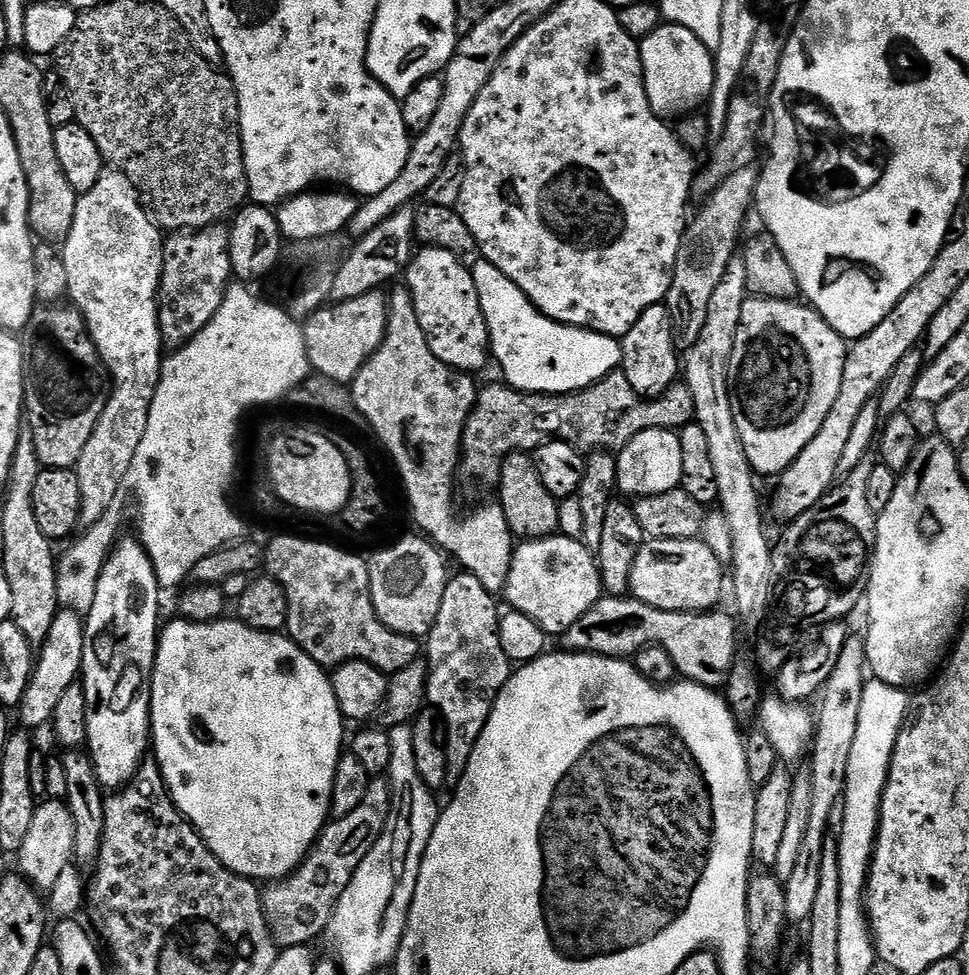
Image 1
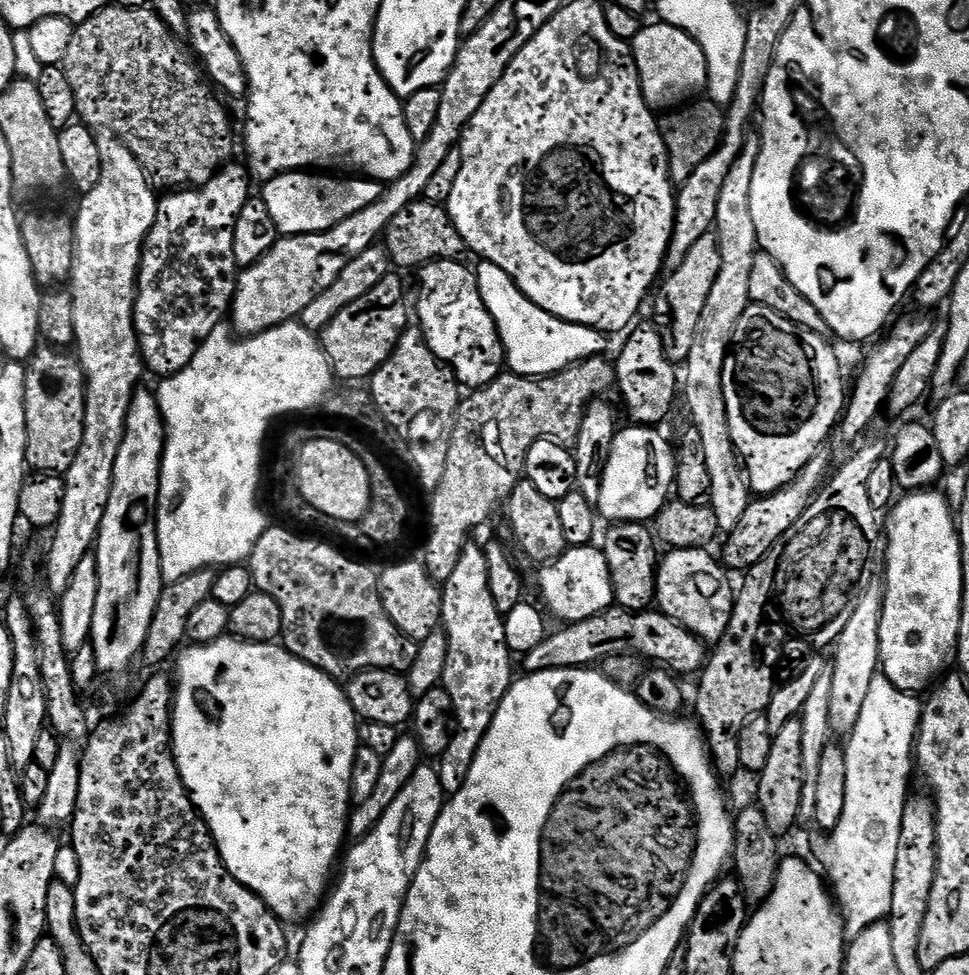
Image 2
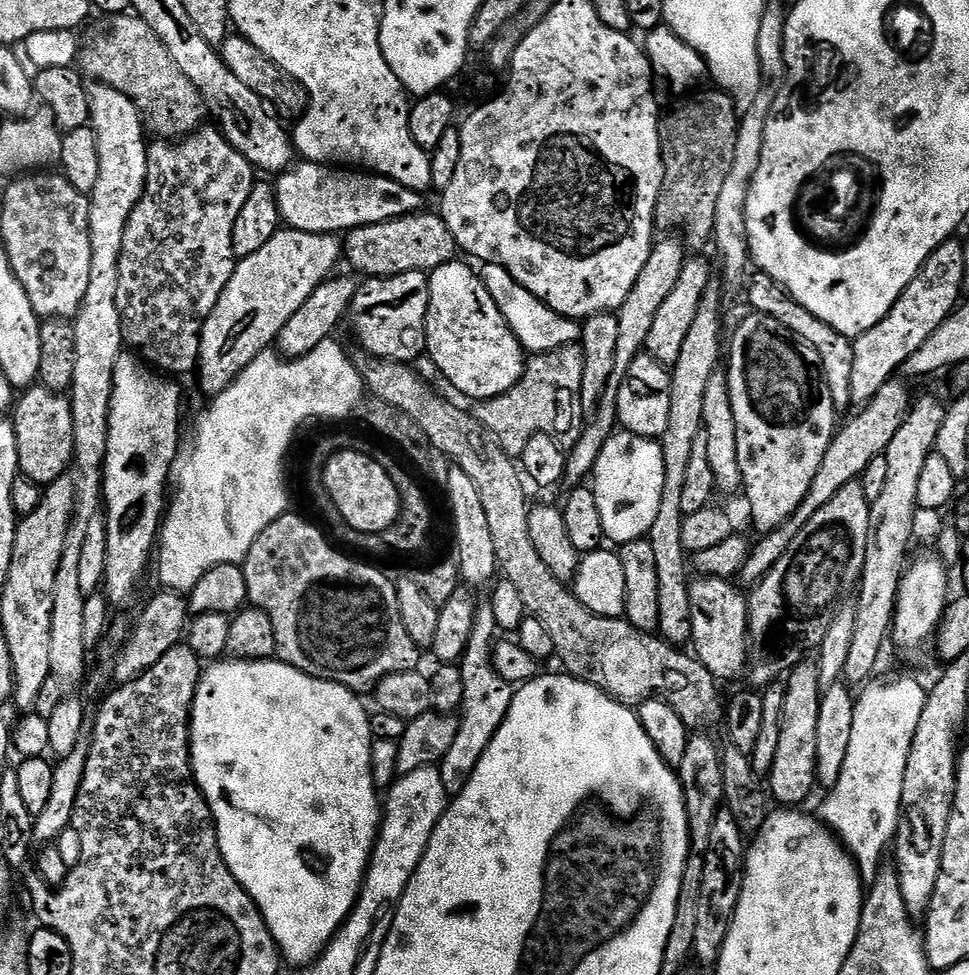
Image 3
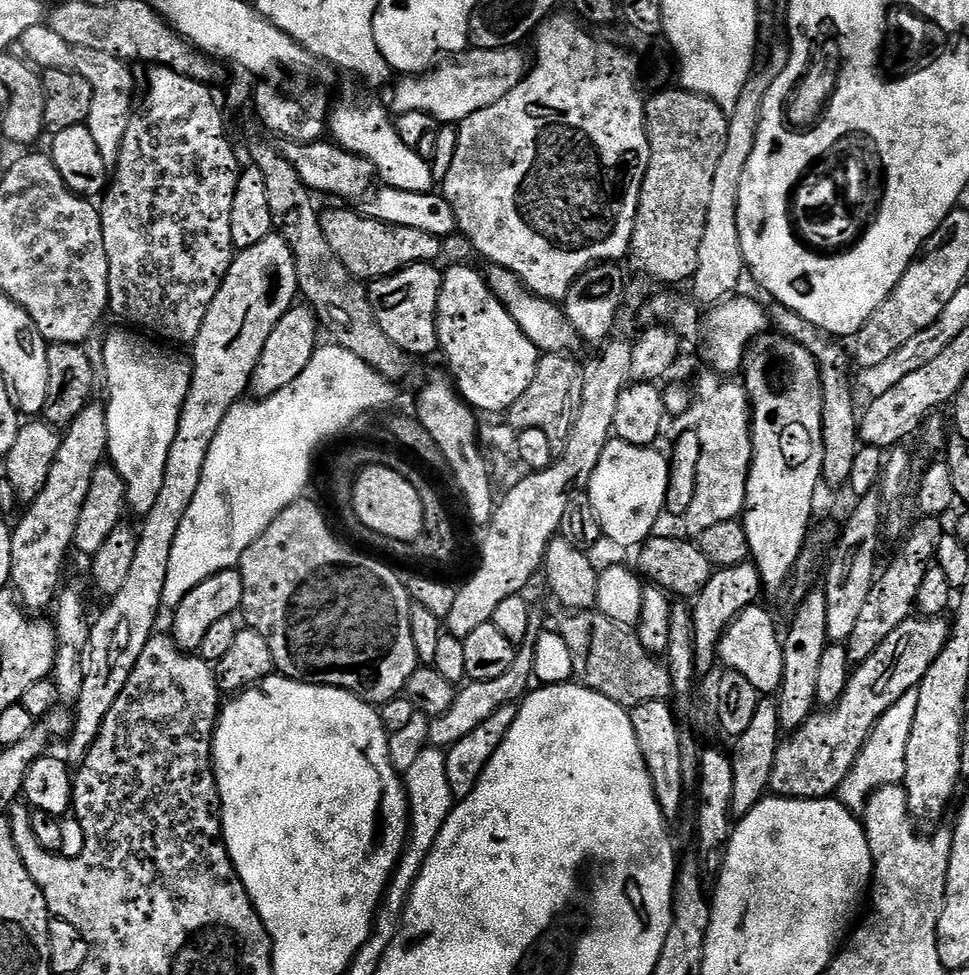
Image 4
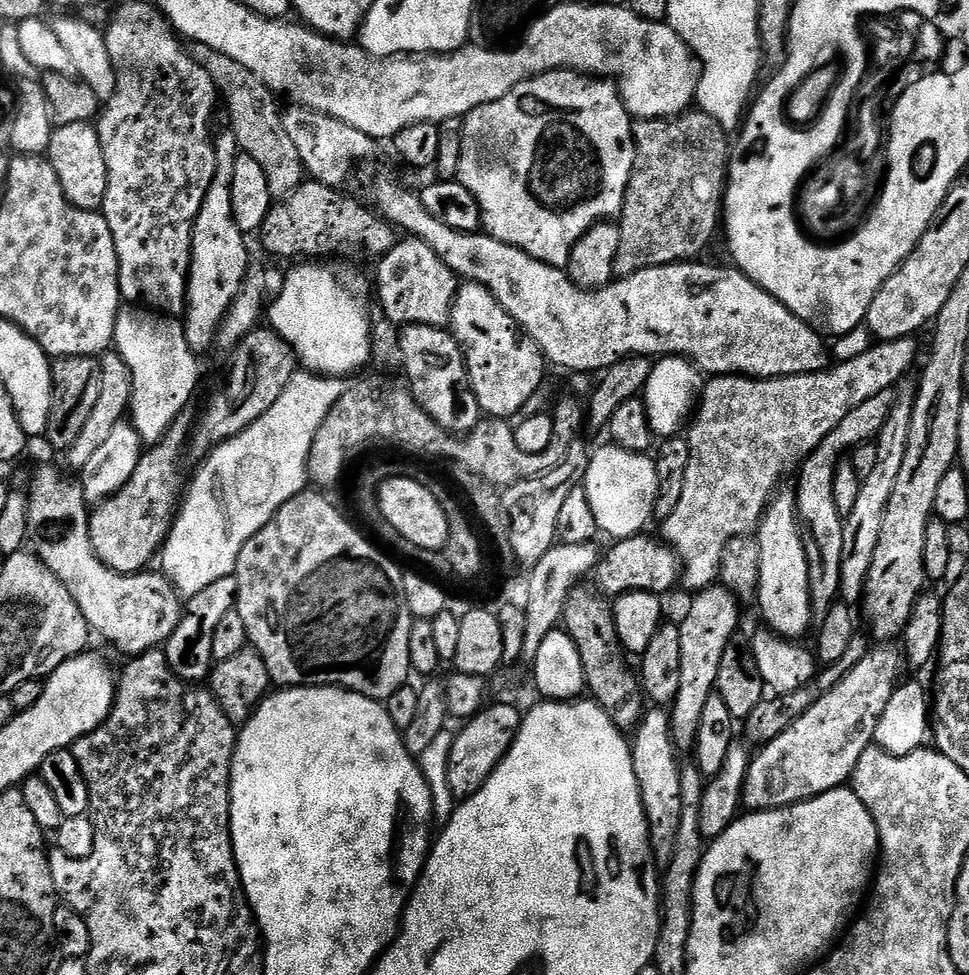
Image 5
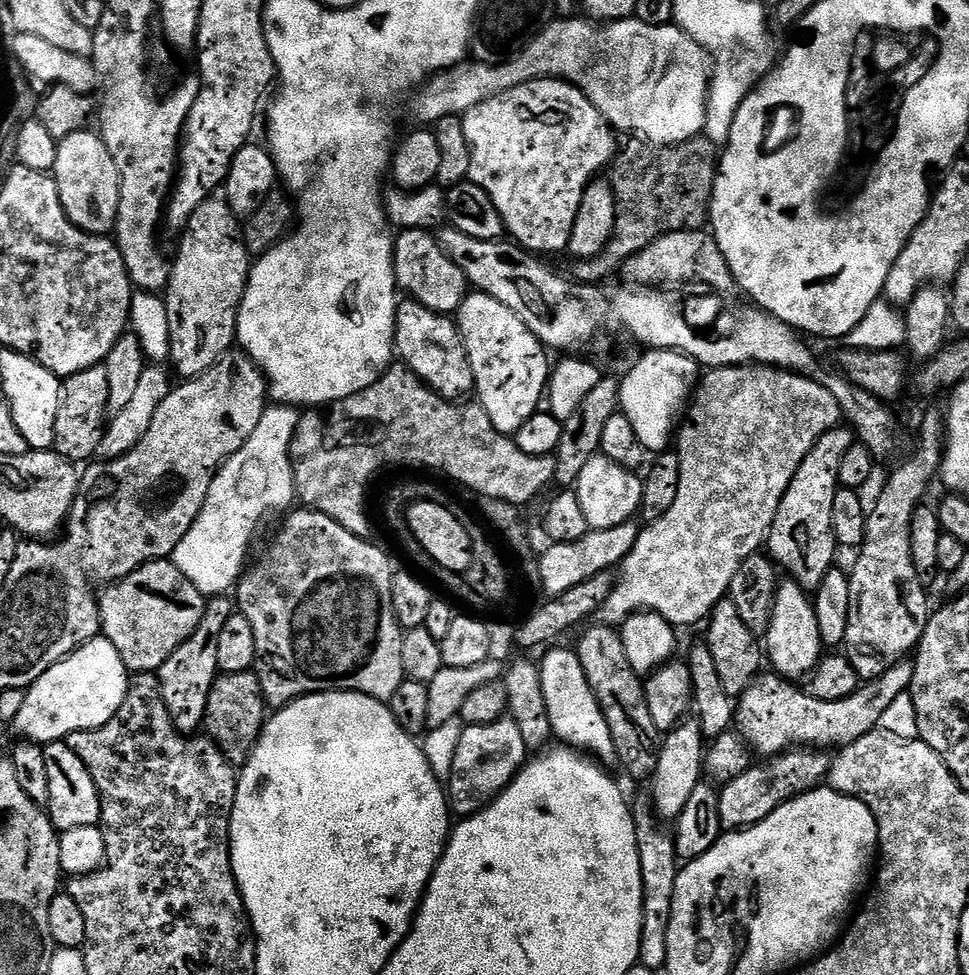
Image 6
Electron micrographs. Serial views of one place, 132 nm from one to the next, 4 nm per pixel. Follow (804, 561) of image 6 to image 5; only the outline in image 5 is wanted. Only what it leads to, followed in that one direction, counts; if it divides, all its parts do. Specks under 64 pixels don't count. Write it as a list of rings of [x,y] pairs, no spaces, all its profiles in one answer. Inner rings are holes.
[[[891,388],[882,390],[882,394],[874,394],[862,406],[854,406],[842,422],[808,455],[808,459],[799,465],[800,481],[794,485],[796,493],[796,515],[802,529],[800,537],[806,550],[808,563],[808,590],[812,603],[812,615],[823,618],[833,604],[837,603],[840,594],[840,567],[842,566],[842,534],[844,522],[834,506],[834,478],[836,469],[842,462],[840,455],[851,453],[859,444],[875,441],[877,434],[886,426],[886,418],[896,401],[896,392]]]

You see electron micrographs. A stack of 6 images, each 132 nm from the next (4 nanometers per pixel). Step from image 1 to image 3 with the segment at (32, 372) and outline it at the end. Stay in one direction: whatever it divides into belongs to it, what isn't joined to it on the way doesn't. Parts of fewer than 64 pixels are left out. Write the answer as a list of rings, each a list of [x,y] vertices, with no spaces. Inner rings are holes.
[[[41,383],[23,389],[14,405],[11,422],[18,438],[20,475],[38,485],[47,486],[73,467],[76,455],[74,414],[71,399],[65,393],[55,392]]]

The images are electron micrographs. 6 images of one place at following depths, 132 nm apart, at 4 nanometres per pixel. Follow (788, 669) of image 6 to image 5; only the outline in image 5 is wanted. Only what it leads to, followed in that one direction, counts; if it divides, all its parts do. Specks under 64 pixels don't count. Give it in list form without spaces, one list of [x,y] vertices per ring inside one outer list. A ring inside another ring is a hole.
[[[788,490],[777,491],[768,501],[768,509],[760,519],[760,527],[754,533],[758,546],[758,605],[769,629],[775,635],[796,642],[800,635],[814,624],[812,603],[808,590],[808,563],[802,542],[801,527],[796,515],[796,493]]]

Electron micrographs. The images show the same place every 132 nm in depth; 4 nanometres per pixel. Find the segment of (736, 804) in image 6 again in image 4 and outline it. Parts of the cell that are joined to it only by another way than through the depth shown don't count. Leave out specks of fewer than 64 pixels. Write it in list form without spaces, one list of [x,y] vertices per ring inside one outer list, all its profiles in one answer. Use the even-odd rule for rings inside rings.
[[[913,614],[902,622],[870,658],[855,665],[839,704],[831,705],[827,710],[813,711],[801,728],[781,739],[768,779],[769,789],[775,795],[787,796],[789,800],[822,800],[839,793],[846,774],[852,771],[854,762],[862,746],[868,741],[868,735],[872,733],[872,727],[876,725],[877,720],[882,718],[882,714],[886,714],[886,710],[890,710],[890,706],[894,706],[894,702],[898,702],[898,698],[902,698],[902,694],[920,687],[926,670],[934,666],[934,658],[942,654],[942,646],[946,646],[948,641],[949,627],[947,619],[923,614]]]

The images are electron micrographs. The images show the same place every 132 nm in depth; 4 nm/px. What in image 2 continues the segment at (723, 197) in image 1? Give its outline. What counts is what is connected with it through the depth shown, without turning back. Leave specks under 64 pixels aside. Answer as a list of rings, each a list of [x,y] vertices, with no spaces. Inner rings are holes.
[[[715,231],[702,234],[702,239],[695,246],[690,246],[686,253],[686,262],[678,270],[668,272],[659,285],[656,296],[656,320],[654,326],[660,332],[666,358],[680,366],[685,363],[694,350],[694,338],[698,334],[698,322],[702,322],[702,310],[706,310],[706,298],[714,287],[714,278],[722,270],[722,250]]]

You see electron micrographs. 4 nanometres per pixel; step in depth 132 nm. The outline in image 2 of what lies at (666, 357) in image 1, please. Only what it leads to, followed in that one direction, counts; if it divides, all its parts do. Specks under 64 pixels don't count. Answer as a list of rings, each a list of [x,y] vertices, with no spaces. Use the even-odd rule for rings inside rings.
[[[655,326],[635,328],[627,333],[628,341],[625,342],[620,357],[615,357],[615,387],[618,392],[620,388],[620,396],[624,399],[629,414],[636,419],[633,421],[637,425],[660,426],[660,423],[671,414],[676,398],[678,402],[678,368],[666,358],[660,332]]]

